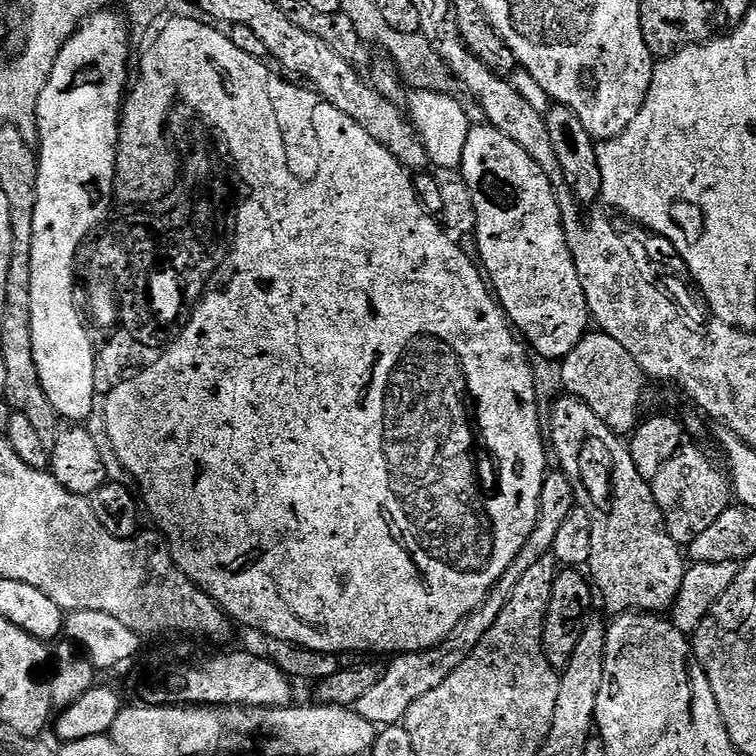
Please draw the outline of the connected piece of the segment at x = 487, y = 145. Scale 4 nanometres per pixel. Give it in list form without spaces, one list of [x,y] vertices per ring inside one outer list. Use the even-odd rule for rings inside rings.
[[[484,122],[470,128],[458,171],[464,177],[466,186],[470,186],[470,194],[474,194],[474,239],[480,247],[478,260],[494,289],[500,307],[530,348],[532,343],[533,353],[536,351],[538,355],[556,360],[555,362],[563,361],[589,331],[590,313],[572,252],[568,249],[568,239],[564,233],[566,221],[560,213],[556,192],[548,181],[551,180],[549,173],[540,168],[538,162],[534,162],[530,154],[522,150],[522,146],[518,146],[514,138]]]

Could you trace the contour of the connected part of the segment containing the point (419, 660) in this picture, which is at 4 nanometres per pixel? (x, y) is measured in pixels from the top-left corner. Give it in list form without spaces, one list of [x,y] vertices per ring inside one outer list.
[[[552,470],[545,475],[536,525],[518,558],[510,562],[506,574],[502,574],[502,578],[492,587],[488,597],[480,603],[480,607],[470,613],[442,643],[436,644],[433,648],[423,648],[420,652],[402,652],[393,655],[392,662],[384,668],[382,678],[378,678],[376,685],[366,694],[362,694],[362,698],[358,698],[354,706],[356,712],[362,714],[362,718],[374,722],[377,726],[403,722],[410,706],[414,706],[418,698],[423,698],[424,695],[430,694],[430,690],[442,686],[442,682],[446,682],[446,678],[450,678],[450,674],[454,674],[454,670],[458,670],[458,666],[462,666],[462,662],[466,662],[466,658],[474,654],[478,642],[482,642],[482,638],[486,638],[486,634],[490,631],[490,626],[498,622],[498,614],[502,614],[506,602],[510,602],[510,594],[514,594],[514,586],[518,586],[522,574],[526,574],[526,570],[530,570],[530,566],[534,566],[538,558],[552,552],[554,542],[558,538],[558,530],[562,530],[562,522],[566,522],[566,518],[570,518],[570,514],[577,511],[578,488],[574,480],[572,485],[572,480],[573,477],[563,470]]]

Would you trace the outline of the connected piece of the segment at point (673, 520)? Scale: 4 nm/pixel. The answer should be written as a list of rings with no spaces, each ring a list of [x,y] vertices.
[[[685,444],[650,482],[656,504],[666,508],[670,515],[669,532],[676,544],[692,544],[694,538],[731,507],[733,486],[727,471],[721,468],[702,449]]]

